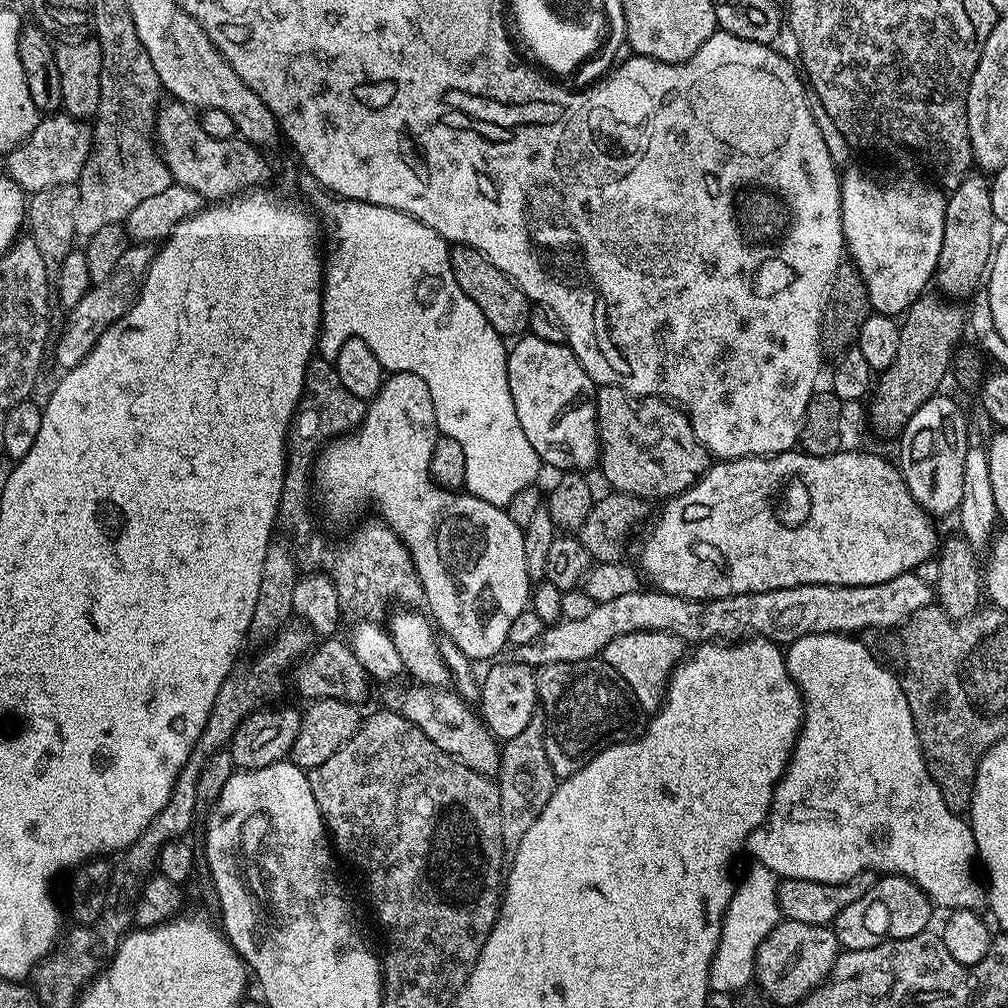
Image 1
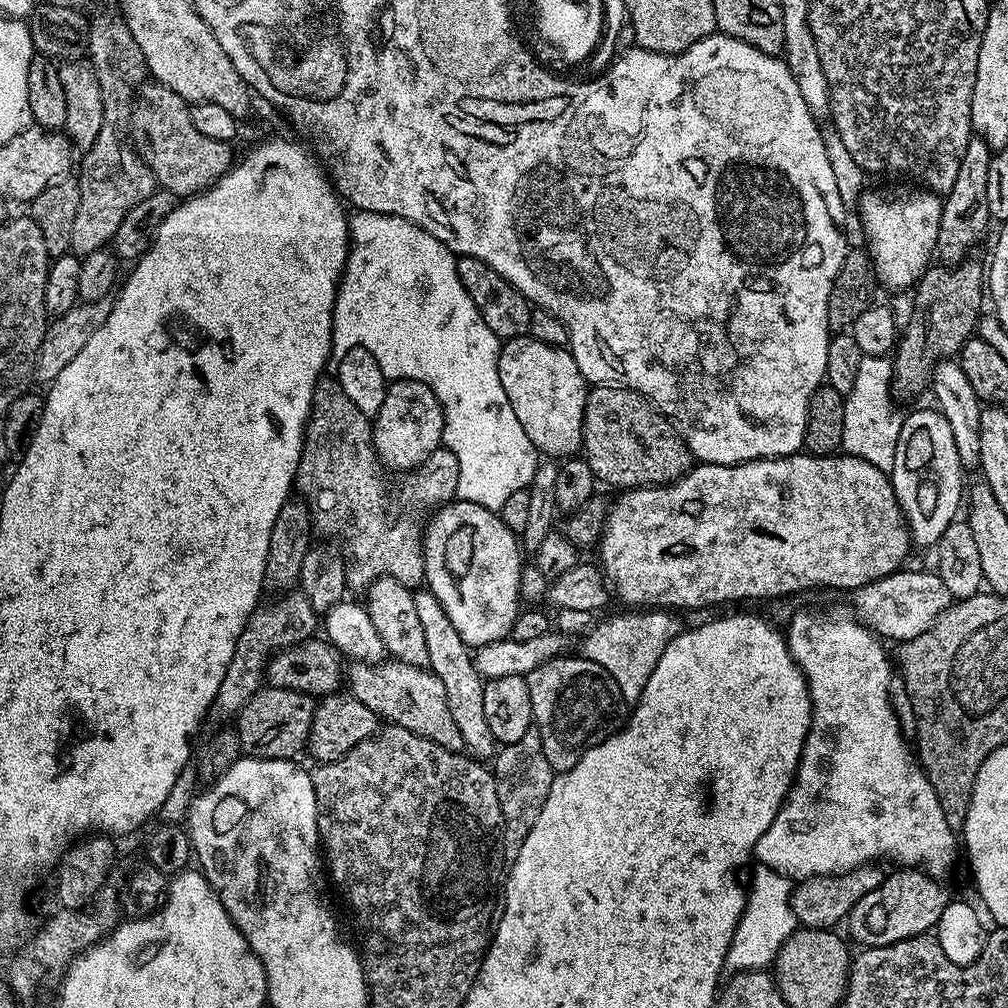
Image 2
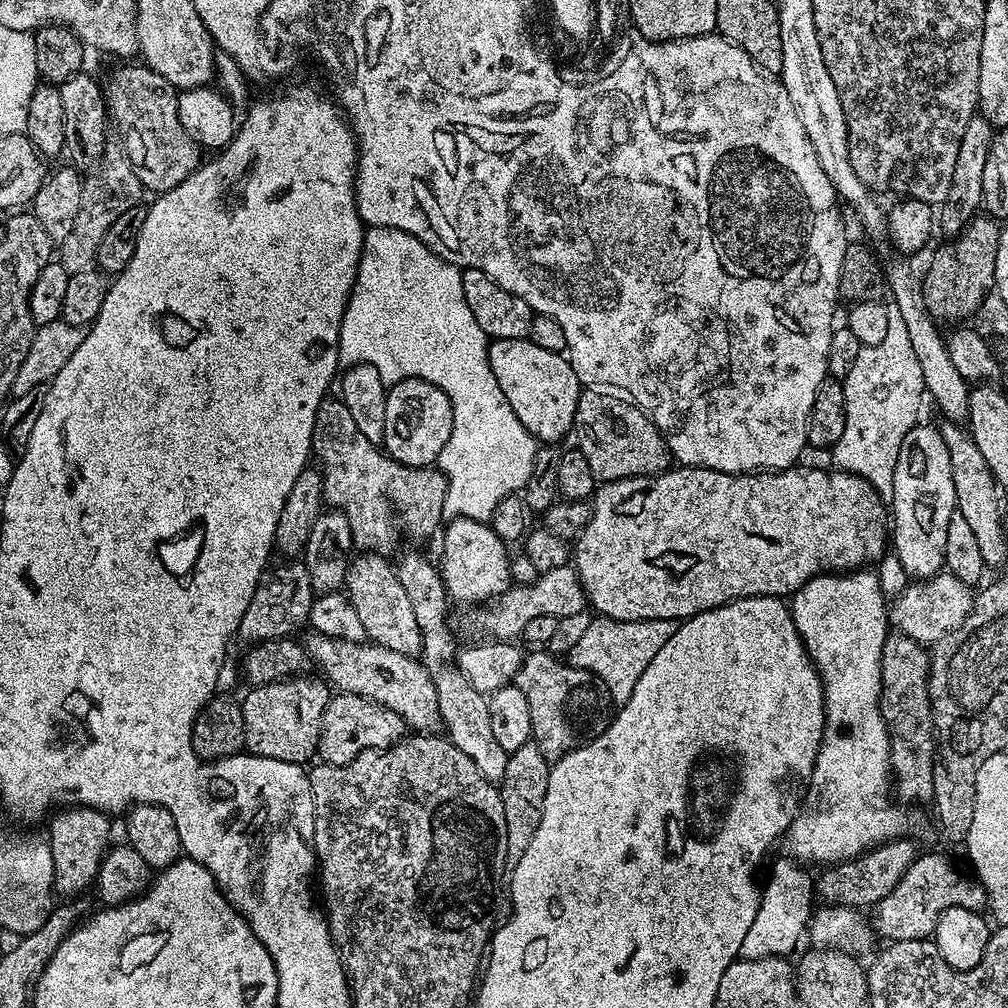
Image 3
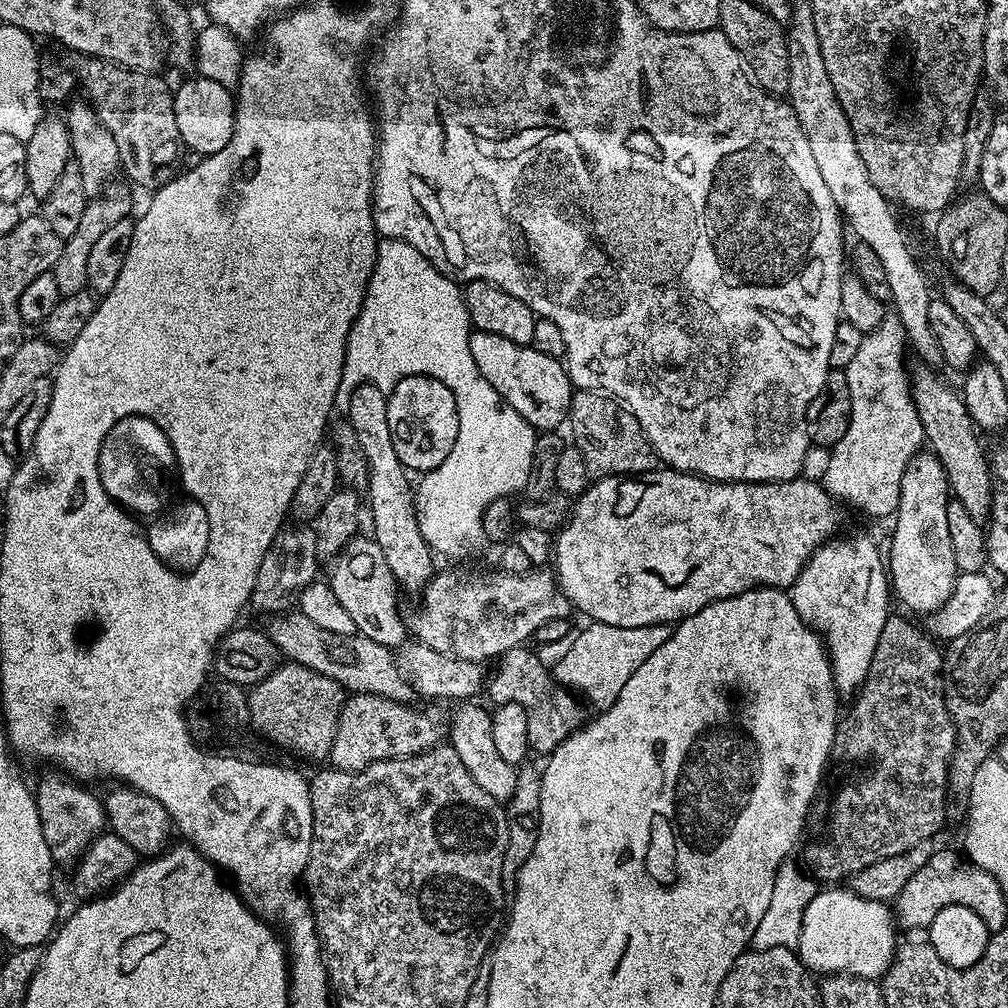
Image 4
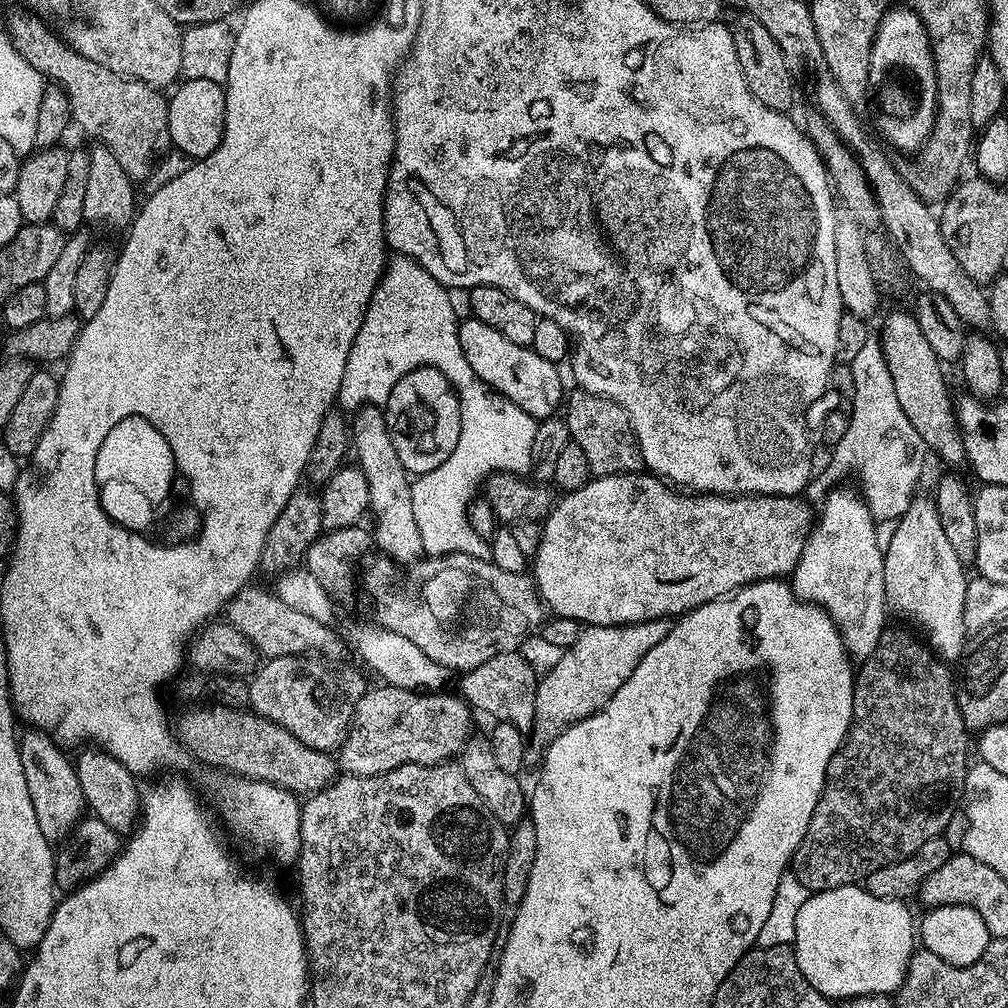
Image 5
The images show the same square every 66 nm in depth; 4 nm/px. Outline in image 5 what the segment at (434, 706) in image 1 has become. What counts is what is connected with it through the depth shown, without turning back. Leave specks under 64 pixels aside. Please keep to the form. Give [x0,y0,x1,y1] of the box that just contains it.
[226,586,342,658]

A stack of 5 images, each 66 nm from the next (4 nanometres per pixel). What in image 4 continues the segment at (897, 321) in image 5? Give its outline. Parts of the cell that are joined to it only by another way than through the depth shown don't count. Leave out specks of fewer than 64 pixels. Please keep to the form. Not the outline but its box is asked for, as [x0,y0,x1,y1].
[910,362,994,522]

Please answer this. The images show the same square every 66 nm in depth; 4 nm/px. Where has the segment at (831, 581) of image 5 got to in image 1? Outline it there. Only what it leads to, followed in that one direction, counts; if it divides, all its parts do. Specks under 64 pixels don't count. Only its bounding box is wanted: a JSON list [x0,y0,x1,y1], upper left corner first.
[747,632,986,909]

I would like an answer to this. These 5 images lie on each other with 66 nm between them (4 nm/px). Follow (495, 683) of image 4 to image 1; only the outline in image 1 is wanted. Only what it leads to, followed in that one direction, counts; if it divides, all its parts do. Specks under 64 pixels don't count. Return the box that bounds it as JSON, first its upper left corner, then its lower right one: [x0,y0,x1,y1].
[536,658,629,777]

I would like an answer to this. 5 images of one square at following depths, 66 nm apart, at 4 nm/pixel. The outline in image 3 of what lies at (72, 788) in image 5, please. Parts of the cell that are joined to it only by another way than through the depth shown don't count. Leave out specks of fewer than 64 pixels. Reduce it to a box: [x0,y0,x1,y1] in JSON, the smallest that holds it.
[46,806,112,898]

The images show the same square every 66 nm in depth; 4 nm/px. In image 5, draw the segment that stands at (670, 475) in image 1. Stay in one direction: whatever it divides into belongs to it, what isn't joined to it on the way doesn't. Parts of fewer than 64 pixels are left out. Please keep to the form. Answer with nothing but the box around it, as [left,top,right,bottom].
[566,391,640,476]

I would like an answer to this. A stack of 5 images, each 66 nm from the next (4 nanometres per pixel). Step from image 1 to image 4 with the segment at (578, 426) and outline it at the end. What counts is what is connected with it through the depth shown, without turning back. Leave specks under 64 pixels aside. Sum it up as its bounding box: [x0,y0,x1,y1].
[470,331,574,430]

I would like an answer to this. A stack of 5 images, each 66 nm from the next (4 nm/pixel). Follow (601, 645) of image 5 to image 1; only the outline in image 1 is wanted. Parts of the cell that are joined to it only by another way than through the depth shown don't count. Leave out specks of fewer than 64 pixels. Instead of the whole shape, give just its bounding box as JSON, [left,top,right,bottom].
[602,631,685,714]

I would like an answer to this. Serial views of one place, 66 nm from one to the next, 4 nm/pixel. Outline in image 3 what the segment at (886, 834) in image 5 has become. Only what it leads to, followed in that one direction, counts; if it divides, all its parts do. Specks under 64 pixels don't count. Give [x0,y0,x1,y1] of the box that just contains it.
[880,631,938,801]

